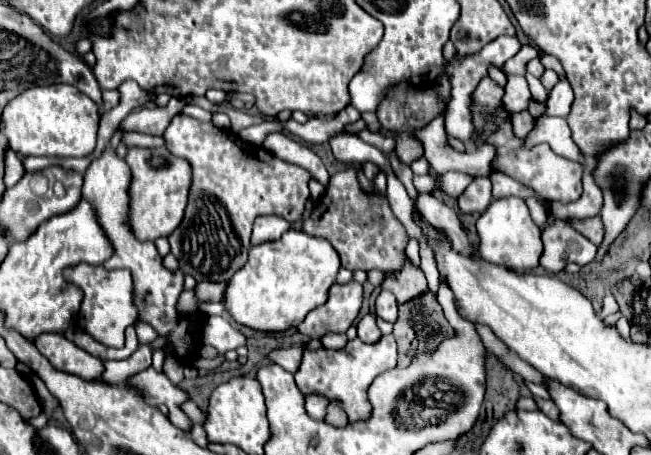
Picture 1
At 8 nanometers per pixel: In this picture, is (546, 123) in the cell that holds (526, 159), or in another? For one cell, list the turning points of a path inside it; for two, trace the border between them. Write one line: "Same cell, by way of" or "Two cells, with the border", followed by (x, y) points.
Two cells, with the border (524, 139), (525, 148), (531, 149), (539, 144), (549, 144), (553, 152), (569, 160), (579, 162), (579, 164), (586, 168)

